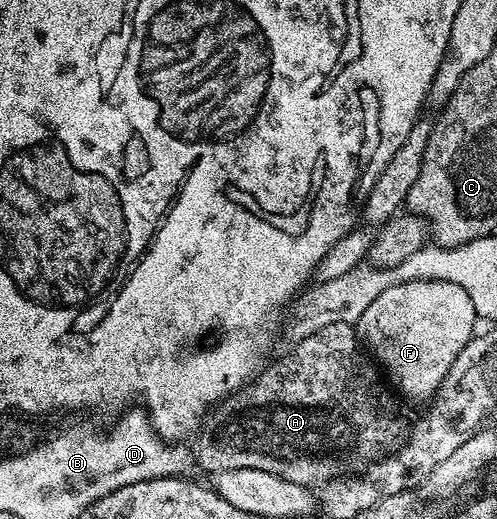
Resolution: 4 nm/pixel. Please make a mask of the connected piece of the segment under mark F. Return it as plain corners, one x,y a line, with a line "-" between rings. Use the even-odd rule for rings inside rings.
413,280
393,284
382,291
361,314
355,324
355,332
392,384
394,382
408,396
430,398
436,393
454,358
474,336
477,322
475,307
462,286
443,280

